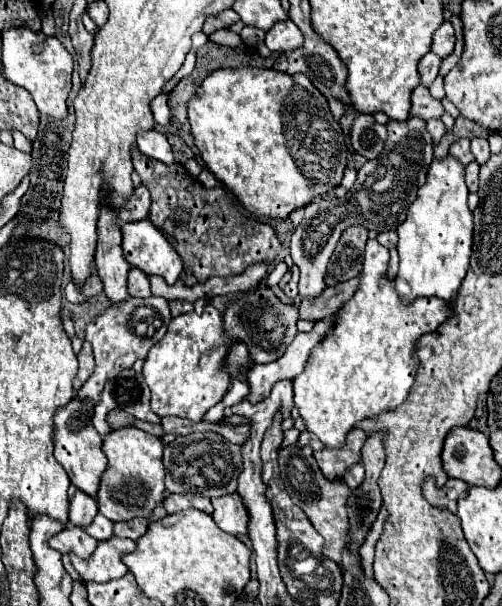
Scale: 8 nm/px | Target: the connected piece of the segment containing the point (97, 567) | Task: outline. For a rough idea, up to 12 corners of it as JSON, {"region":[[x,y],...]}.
{"region":[[131,539],[101,541],[89,561],[71,565],[85,583],[107,583],[127,575],[123,555]]}

